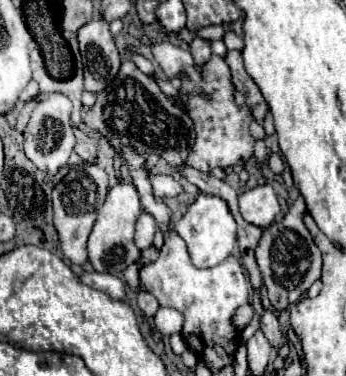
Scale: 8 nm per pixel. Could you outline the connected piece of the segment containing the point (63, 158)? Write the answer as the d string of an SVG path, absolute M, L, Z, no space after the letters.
M47 94L31 114L31 120L23 132L25 136L25 154L27 158L45 174L57 174L59 168L69 164L69 156L75 146L75 134L69 122L71 100L61 94Z

